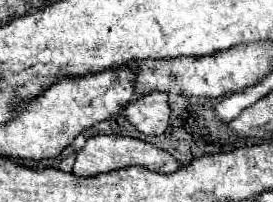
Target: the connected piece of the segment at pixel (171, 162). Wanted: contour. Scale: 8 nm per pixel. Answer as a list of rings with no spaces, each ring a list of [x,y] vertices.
[[[93,136],[85,142],[81,152],[77,152],[73,174],[87,178],[87,176],[97,176],[97,174],[129,168],[129,166],[145,166],[153,172],[159,172],[159,170],[177,170],[177,168],[181,168],[181,162],[175,160],[169,152],[165,152],[161,148],[155,148],[153,144],[147,144],[147,142],[137,140],[137,138],[129,138],[129,136]]]

